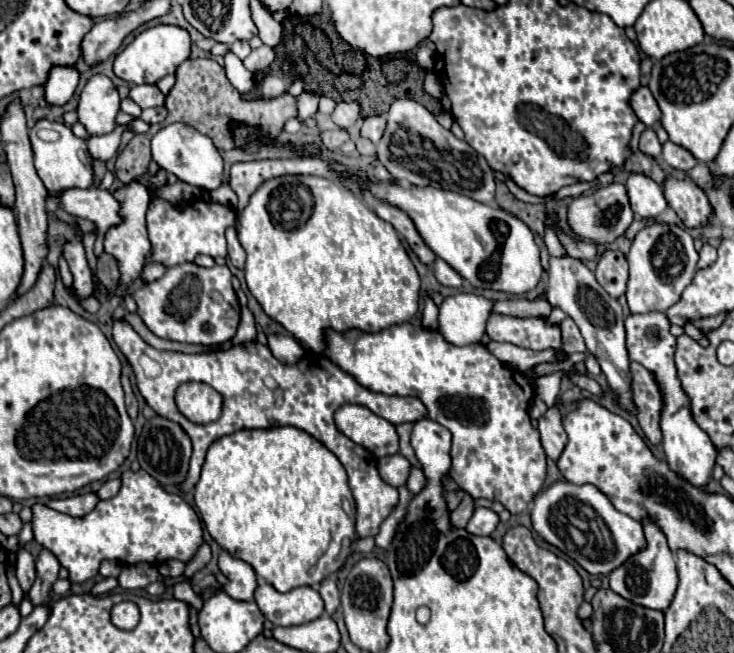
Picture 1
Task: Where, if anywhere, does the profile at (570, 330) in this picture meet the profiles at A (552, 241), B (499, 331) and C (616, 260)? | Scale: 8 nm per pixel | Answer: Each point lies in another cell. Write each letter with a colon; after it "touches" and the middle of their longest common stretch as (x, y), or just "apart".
A: apart
B: touches (562, 340)
C: apart

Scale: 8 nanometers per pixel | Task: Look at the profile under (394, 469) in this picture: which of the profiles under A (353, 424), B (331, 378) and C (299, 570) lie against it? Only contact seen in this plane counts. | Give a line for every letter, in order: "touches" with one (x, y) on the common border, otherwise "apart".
A: touches (387, 455)
B: touches (382, 478)
C: apart

